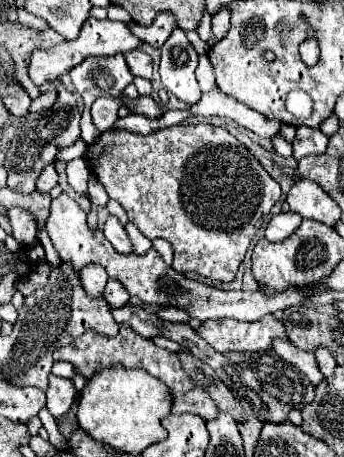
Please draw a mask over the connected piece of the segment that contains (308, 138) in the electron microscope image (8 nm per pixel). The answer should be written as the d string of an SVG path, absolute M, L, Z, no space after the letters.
M296 127L296 139L292 141L292 157L302 159L312 154L322 154L328 147L328 137L320 129Z

